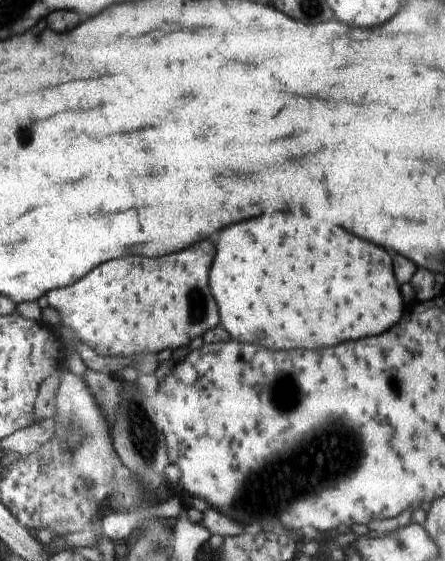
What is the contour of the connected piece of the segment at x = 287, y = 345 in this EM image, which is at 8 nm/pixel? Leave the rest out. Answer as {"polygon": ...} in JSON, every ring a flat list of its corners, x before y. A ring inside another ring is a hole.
{"polygon":[[302,209,276,211,268,217,260,215,260,217,242,221,242,223,232,223,232,227,226,227,224,231,220,231,220,237,216,241,216,257,214,257,214,263,210,269,210,289,218,303,220,323,230,333,230,337,240,343,254,343,254,345,260,343,268,349,294,349,294,347,316,349,316,347,332,347,332,345,344,343,344,341,356,341,356,339,370,337,370,335,380,335,380,333,388,331,402,315,402,297,398,291,398,283,392,275,392,261,390,261,388,251,350,235,348,231,344,231,338,225,322,225,316,219,312,219,310,215,306,215]]}

